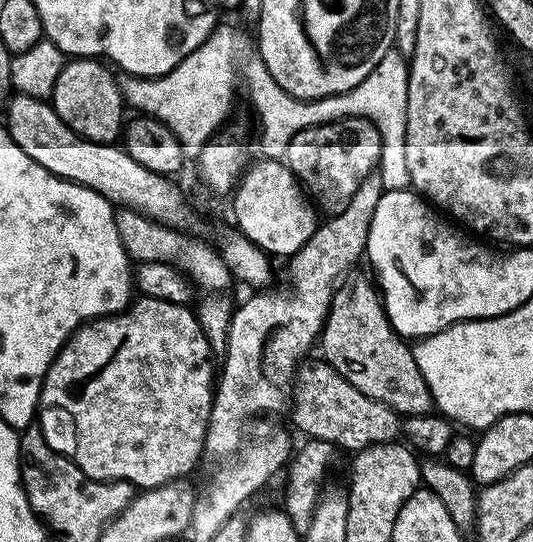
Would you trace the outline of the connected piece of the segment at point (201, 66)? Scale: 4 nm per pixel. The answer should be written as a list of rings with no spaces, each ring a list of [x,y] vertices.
[[[217,25],[216,31],[206,39],[178,68],[157,78],[125,77],[120,82],[124,101],[133,111],[149,118],[162,120],[178,136],[185,151],[198,152],[212,141],[216,130],[228,118],[232,101],[236,98],[236,81],[241,78],[248,89],[248,98],[256,109],[260,121],[260,146],[269,158],[283,159],[288,152],[290,140],[311,126],[327,122],[339,122],[342,118],[364,118],[378,128],[382,140],[379,169],[385,190],[407,190],[410,186],[410,171],[406,168],[406,104],[408,103],[409,61],[395,50],[390,49],[374,72],[354,88],[341,94],[305,100],[290,96],[270,76],[262,60],[257,43],[252,42],[240,30],[232,26]]]

